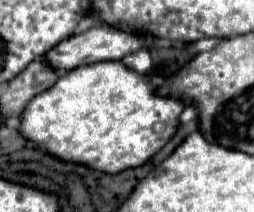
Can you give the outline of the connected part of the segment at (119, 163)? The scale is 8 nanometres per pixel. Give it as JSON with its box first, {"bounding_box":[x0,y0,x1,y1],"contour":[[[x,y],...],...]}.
{"bounding_box":[19,62,185,174],"contour":[[[97,62],[89,66],[79,66],[47,88],[45,92],[37,94],[21,112],[19,132],[25,140],[33,142],[41,152],[51,154],[63,162],[83,164],[91,170],[103,174],[119,174],[127,168],[137,168],[145,164],[161,146],[177,130],[177,118],[183,112],[185,104],[179,98],[161,98],[155,96],[155,86],[145,82],[145,74],[131,72],[119,62]]]}

